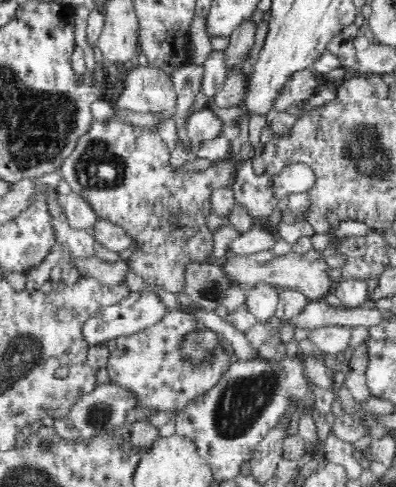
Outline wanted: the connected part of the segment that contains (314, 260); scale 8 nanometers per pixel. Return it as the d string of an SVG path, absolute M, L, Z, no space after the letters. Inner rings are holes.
M311 249L305 255L299 255L290 251L266 263L257 263L252 257L231 258L225 265L221 266L220 270L226 275L230 284L234 285L237 289L247 291L260 282L267 282L273 284L278 289L297 288L309 298L309 301L313 301L325 300L332 287L327 269L328 265L325 263L321 252Z

